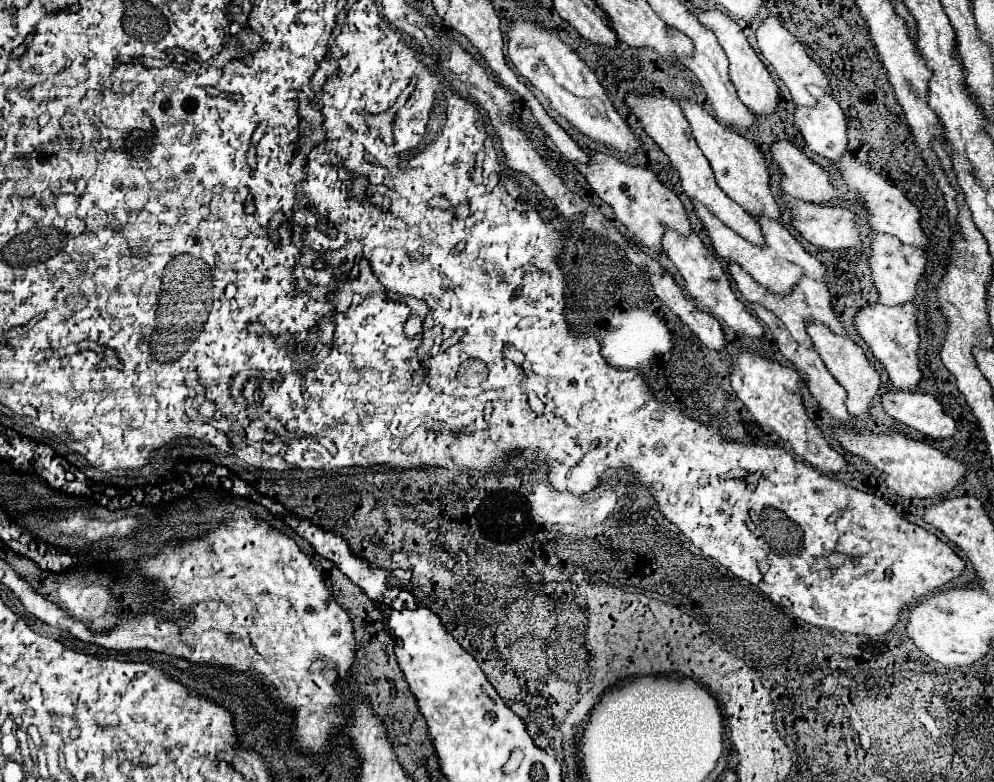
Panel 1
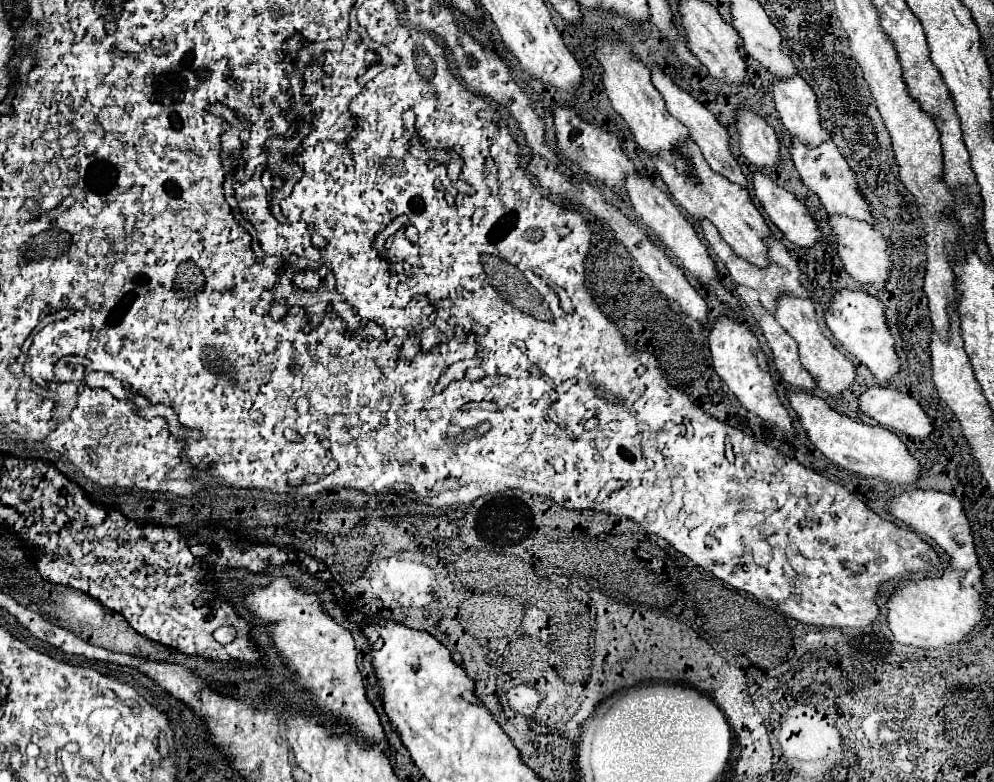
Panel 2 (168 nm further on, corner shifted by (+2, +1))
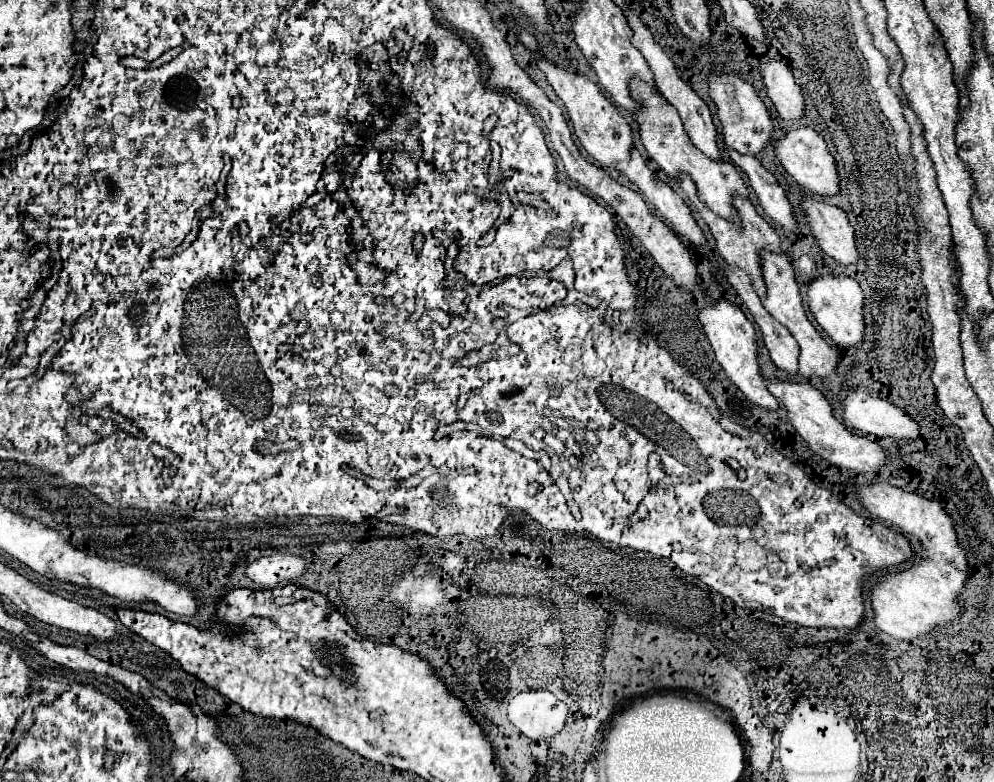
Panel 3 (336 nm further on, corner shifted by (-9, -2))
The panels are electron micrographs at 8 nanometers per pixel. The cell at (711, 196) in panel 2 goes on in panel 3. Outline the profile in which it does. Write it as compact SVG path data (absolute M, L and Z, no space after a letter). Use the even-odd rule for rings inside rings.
M633 78L631 80L631 98L639 104L639 110L635 114L635 120L639 122L639 132L641 132L641 142L645 146L645 150L649 152L649 156L669 174L675 178L675 174L681 170L685 174L689 174L693 178L693 182L697 184L699 196L701 200L711 206L711 210L715 210L719 216L731 220L731 222L739 222L737 210L733 206L733 194L739 192L741 196L747 196L747 188L745 182L741 178L741 174L735 170L735 166L731 162L725 160L711 160L707 158L687 136L687 132L683 130L683 124L679 120L677 110L665 102L663 98L659 98L659 94L653 90L651 84Z

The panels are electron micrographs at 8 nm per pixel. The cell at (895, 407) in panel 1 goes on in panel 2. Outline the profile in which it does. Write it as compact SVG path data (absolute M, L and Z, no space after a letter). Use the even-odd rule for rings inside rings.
M870 387L860 395L860 409L882 427L906 433L908 437L928 437L934 425L916 399L888 387Z

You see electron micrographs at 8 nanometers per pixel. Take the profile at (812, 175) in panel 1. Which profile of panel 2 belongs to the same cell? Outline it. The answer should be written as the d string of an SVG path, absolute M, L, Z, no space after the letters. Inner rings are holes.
M740 109L736 129L740 133L742 155L752 165L776 171L780 165L780 143L774 129L748 109Z

